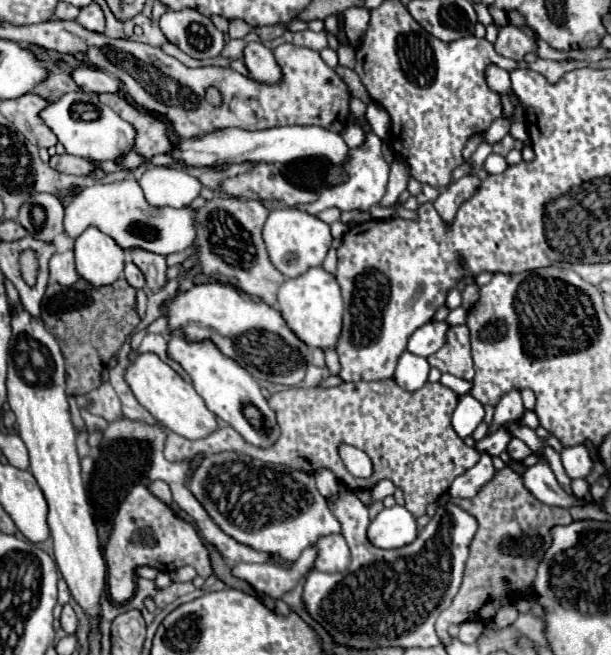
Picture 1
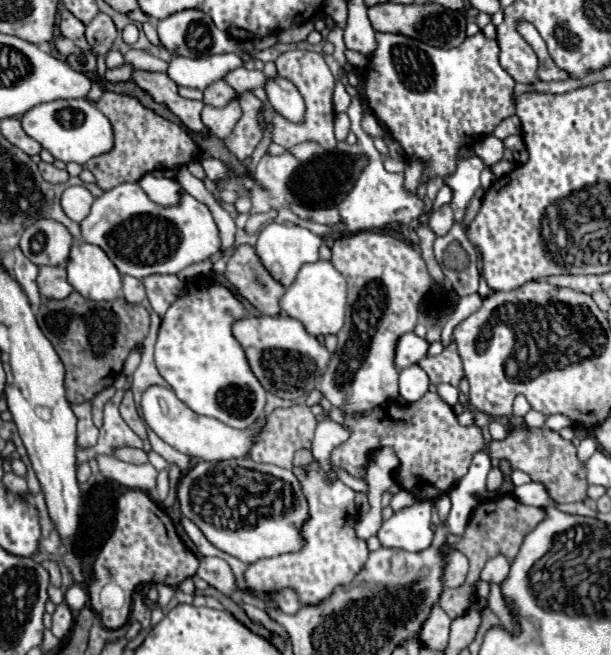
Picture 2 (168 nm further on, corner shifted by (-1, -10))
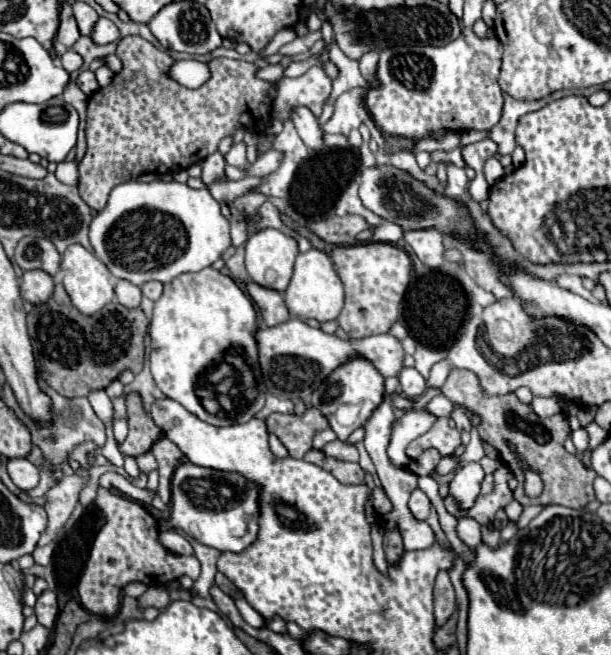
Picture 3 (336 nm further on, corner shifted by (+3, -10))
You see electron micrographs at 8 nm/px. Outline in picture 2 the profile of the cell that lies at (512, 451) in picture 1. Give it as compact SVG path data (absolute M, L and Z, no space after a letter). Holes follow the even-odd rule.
M512 430L506 440L492 440L488 444L488 452L492 458L504 458L512 464L514 470L522 470L530 474L532 480L540 480L546 484L550 492L562 492L564 498L552 498L554 502L578 502L586 498L586 476L584 476L584 466L576 458L576 448L572 442L562 440L564 448L564 462L562 462L562 448L558 446L558 436L548 430Z

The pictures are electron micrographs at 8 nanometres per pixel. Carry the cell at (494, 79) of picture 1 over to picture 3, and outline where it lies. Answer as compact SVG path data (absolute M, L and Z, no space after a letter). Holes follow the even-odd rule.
M490 158L486 164L484 164L484 174L486 174L486 182L492 186L496 184L502 176L504 176L504 168L502 164L498 162L498 158Z

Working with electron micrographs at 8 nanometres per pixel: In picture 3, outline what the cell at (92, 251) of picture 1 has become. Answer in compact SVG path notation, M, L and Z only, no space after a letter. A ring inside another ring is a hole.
M72 244L68 246L68 250L62 254L62 264L60 270L64 274L64 288L72 300L72 304L84 312L86 316L96 314L100 308L104 308L104 304L114 300L114 284L112 284L112 274L110 270L84 246L80 244Z

